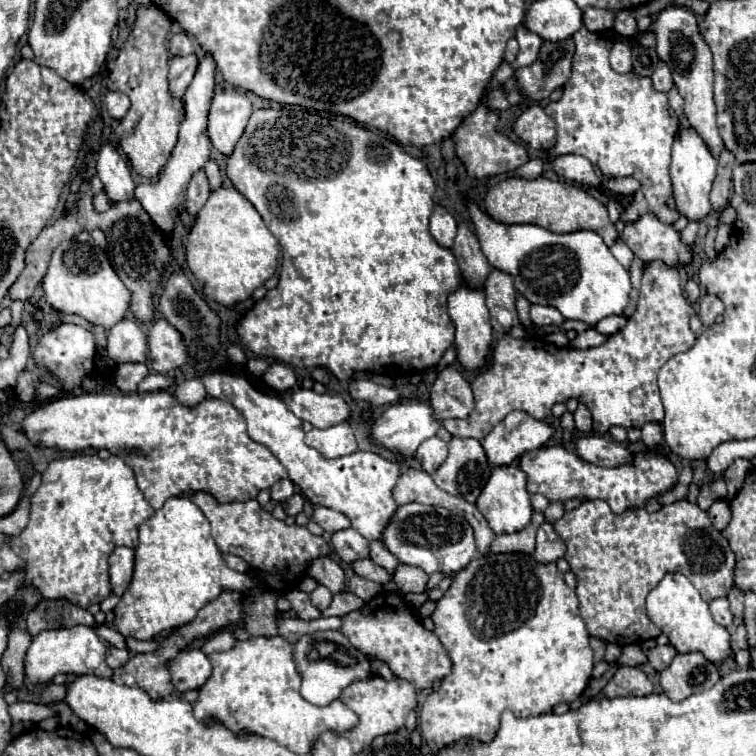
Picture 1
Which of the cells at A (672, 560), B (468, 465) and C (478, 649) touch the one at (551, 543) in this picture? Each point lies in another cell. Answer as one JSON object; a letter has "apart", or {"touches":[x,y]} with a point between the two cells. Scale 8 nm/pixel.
{"A":{"touches":[560,538]},"B":"apart","C":{"touches":[541,562]}}

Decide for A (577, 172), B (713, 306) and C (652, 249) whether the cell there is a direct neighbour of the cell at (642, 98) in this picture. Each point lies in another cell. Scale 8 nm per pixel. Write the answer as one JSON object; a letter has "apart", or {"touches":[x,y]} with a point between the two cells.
{"A":{"touches":[575,154]},"B":"apart","C":{"touches":[653,216]}}

